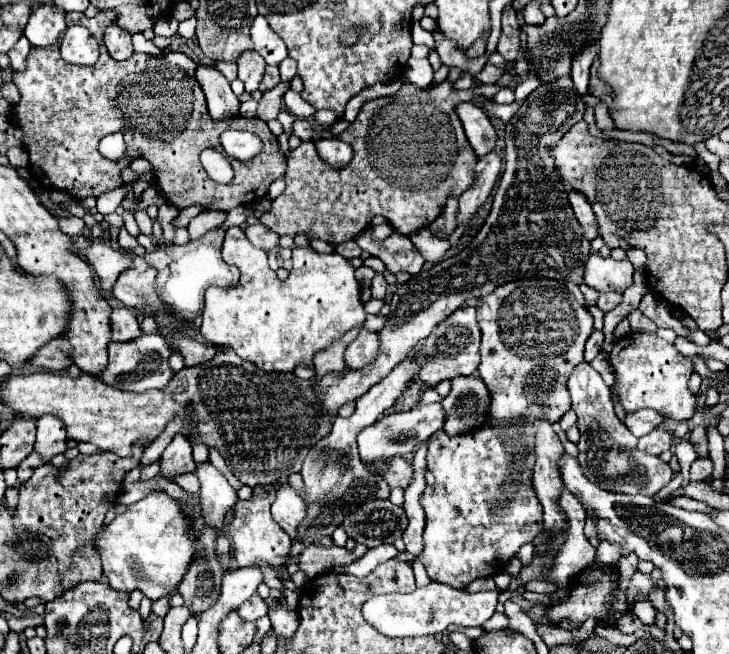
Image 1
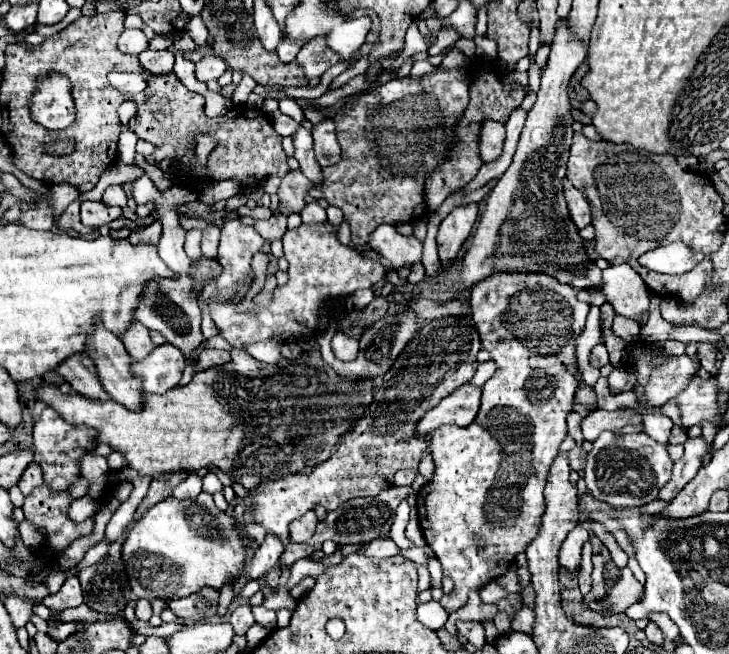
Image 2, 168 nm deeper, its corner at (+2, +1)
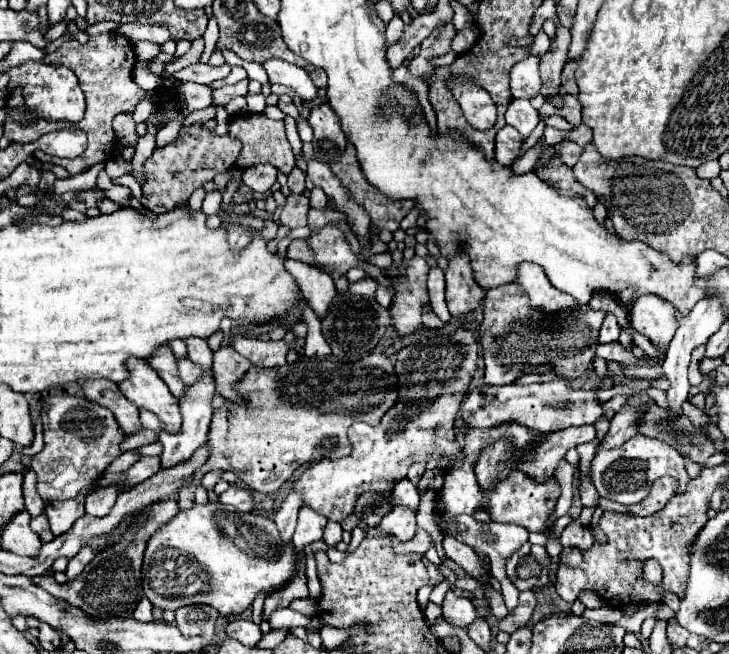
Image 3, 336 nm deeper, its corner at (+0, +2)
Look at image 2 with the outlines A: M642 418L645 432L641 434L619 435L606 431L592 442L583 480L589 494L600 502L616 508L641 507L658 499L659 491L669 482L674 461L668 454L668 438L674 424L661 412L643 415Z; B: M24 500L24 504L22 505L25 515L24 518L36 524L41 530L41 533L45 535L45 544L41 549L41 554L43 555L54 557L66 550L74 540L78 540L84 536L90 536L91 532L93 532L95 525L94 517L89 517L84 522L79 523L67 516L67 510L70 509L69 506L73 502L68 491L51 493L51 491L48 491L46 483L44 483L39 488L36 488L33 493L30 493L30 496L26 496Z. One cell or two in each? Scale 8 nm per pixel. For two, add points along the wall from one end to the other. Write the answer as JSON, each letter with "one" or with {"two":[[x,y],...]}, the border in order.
{"A":{"two":[[644,432],[658,442],[667,443]]},"B":"one"}

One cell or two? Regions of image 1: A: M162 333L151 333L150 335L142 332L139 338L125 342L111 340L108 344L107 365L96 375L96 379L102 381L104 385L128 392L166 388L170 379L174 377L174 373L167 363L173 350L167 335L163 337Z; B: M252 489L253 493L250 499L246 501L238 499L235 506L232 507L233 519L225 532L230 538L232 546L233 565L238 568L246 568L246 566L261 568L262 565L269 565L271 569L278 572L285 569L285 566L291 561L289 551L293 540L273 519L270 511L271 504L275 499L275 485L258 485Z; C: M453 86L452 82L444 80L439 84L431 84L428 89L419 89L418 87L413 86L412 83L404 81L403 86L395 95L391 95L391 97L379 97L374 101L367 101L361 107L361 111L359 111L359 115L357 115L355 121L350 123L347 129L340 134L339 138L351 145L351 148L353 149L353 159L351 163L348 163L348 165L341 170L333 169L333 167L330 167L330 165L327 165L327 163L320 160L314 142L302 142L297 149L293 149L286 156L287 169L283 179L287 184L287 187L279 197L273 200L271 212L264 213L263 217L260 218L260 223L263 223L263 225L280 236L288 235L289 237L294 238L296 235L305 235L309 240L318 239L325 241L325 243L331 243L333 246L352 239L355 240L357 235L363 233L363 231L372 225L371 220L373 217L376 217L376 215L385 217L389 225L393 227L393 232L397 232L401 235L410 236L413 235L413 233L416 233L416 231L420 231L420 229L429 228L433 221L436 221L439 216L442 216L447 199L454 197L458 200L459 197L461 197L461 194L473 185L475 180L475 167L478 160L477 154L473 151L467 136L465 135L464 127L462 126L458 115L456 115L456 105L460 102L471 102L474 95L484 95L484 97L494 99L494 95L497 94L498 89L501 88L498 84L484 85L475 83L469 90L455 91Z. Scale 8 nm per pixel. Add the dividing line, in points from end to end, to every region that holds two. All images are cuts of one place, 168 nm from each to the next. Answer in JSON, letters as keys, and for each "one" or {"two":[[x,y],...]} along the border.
{"A":"one","B":"one","C":"one"}

